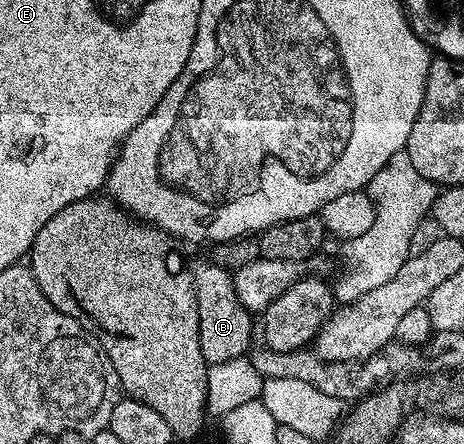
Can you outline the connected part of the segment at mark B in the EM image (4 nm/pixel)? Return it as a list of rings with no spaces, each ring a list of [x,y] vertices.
[[[203,260],[198,267],[193,267],[194,291],[196,304],[200,312],[200,352],[211,366],[236,360],[251,349],[250,337],[255,337],[256,322],[251,311],[244,309],[234,294],[234,280],[231,271],[220,268],[215,262]]]

